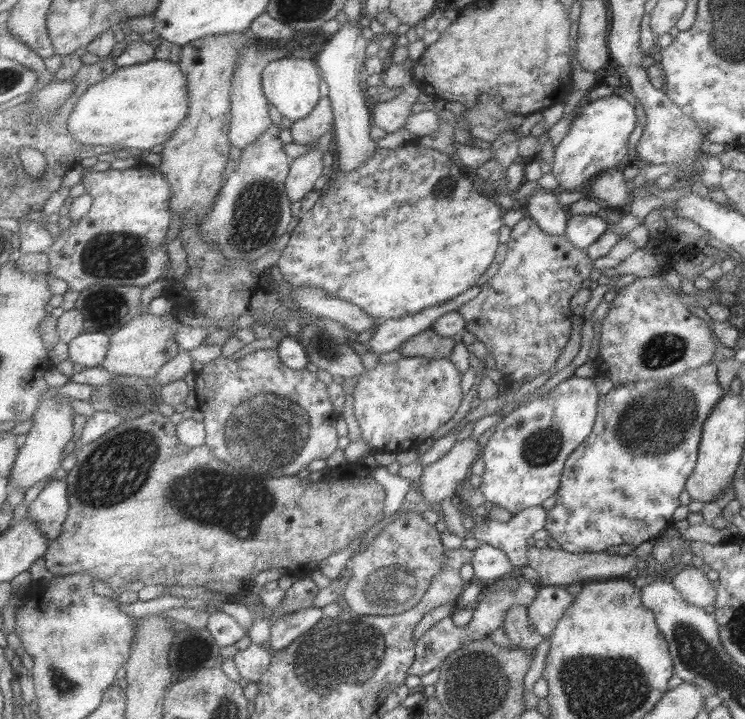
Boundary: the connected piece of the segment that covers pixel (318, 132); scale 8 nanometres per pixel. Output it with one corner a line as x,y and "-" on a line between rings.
326,96
312,114
291,126
294,142
313,147
318,140
326,140
335,130
336,113
333,101

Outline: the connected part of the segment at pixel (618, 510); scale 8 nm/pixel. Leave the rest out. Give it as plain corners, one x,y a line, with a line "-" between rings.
712,362
702,365
702,367
698,369
690,369
682,373
682,375
676,375
676,377
669,379
630,381
624,385
615,385
610,392
600,396
593,432
590,434
589,439
578,447
577,451
567,460
556,505
547,512
545,529
548,530
548,536
550,536
550,538
554,538
556,543
558,545
560,544
560,546
568,552
602,552
609,546
629,544
629,546
637,547
639,544
642,544
642,542
657,539
658,536
662,535
662,532
676,522
673,519
674,512
681,506
680,494
684,492
688,478
694,473
706,418
708,418
708,414
712,412
712,408
716,406
716,402
718,402
726,392
722,389
720,383
718,383
718,376
716,375
717,365
717,362

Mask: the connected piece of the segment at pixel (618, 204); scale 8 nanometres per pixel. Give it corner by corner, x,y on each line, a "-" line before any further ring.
610,168
598,174
591,182
593,196
605,200
612,209
626,210
633,196
619,168

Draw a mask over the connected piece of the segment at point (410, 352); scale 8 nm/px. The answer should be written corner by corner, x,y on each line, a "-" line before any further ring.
430,328
402,344
400,353
406,357
428,356
428,358
451,358
458,342

